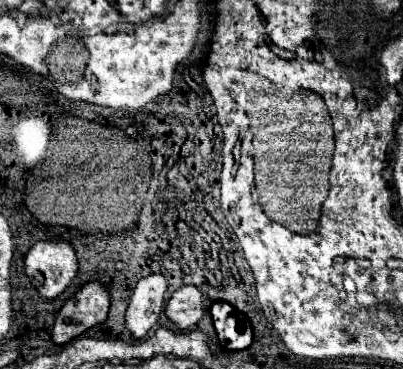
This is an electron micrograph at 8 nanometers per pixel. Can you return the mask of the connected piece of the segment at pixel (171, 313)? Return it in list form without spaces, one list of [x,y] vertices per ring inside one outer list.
[[[192,284],[178,288],[166,304],[166,314],[180,330],[194,326],[204,314],[204,302],[202,302],[200,288]]]

